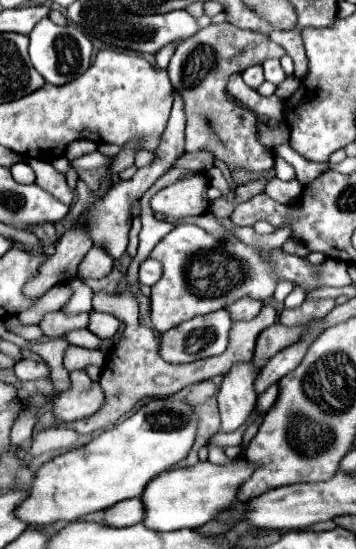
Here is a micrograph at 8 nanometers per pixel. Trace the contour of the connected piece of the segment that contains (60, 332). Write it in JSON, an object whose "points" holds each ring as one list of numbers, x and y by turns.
{"points":[[54,311,47,313,38,326,46,337,54,337,56,339,56,337,64,337,66,333,70,333,74,329,88,327,88,317,90,317,90,313,64,317,60,311]]}

